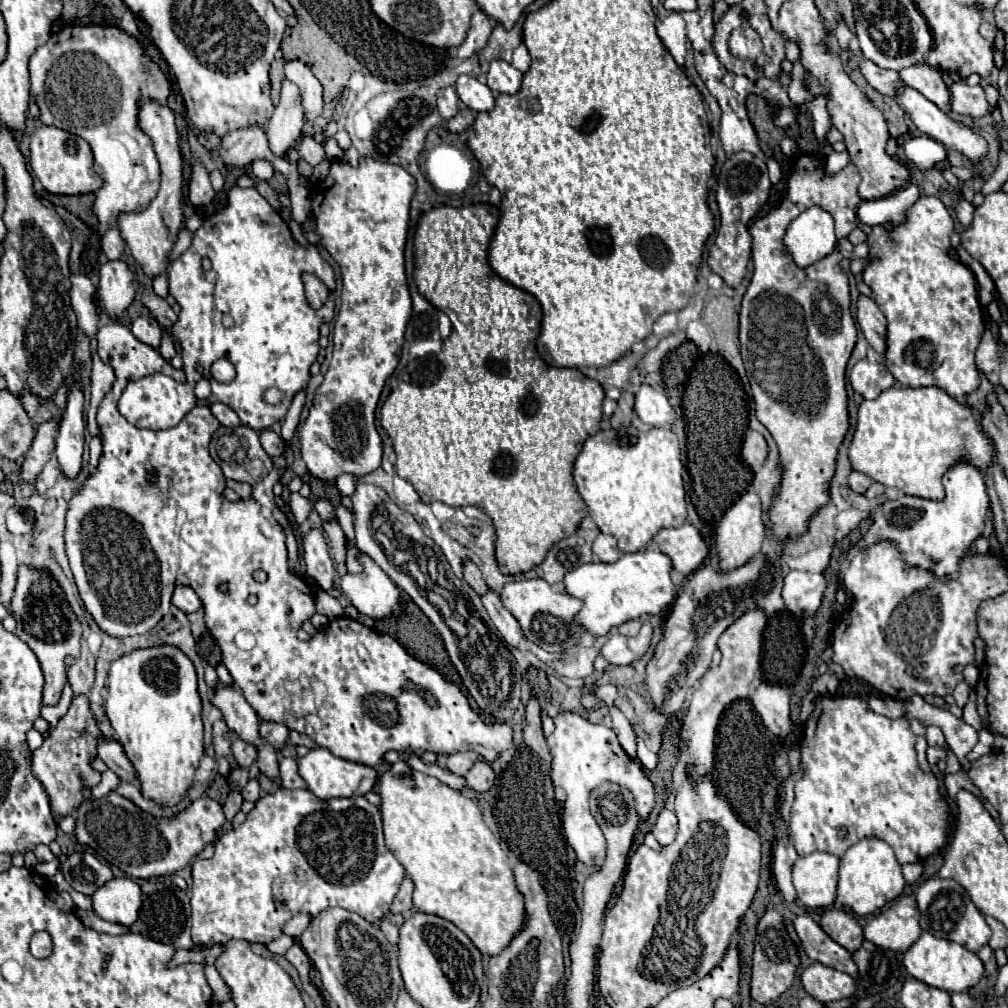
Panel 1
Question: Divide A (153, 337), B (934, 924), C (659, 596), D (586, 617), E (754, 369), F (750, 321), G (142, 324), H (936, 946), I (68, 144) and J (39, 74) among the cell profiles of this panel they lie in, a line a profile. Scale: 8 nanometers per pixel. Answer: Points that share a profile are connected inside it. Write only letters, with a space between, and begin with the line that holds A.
A G
B
C D
E F
H
I
J

